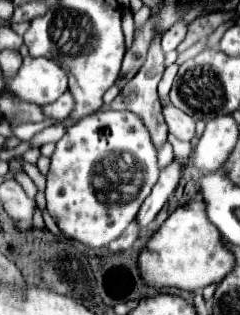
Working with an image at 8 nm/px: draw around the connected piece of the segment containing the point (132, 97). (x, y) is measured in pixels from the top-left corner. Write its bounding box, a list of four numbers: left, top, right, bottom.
[105,34,167,148]

